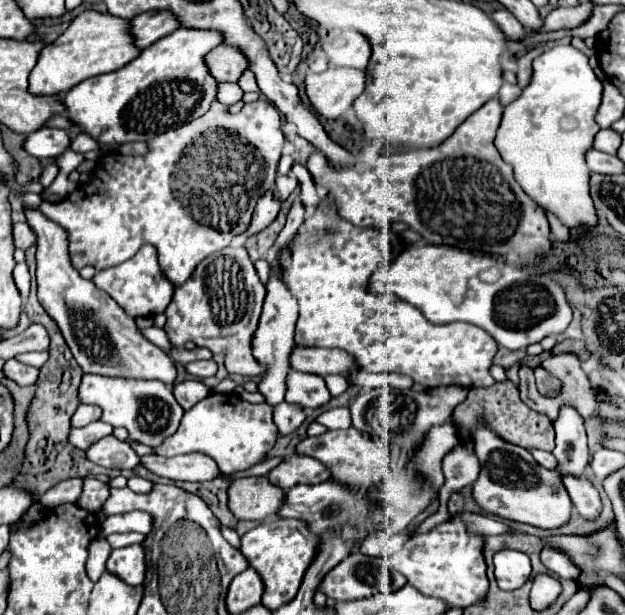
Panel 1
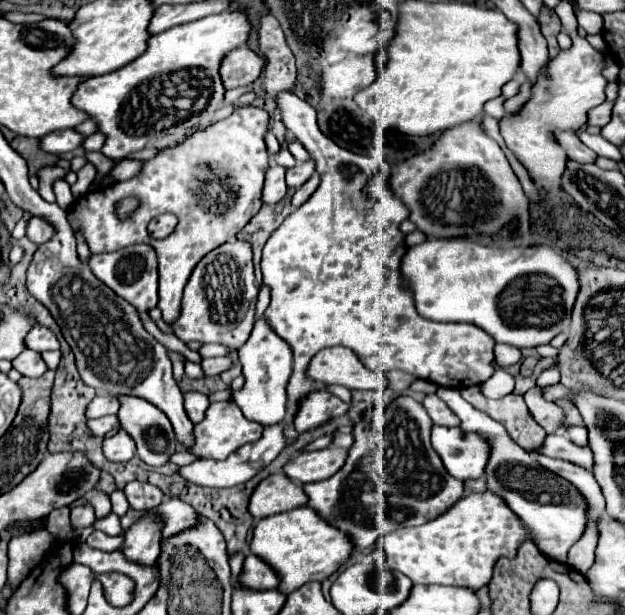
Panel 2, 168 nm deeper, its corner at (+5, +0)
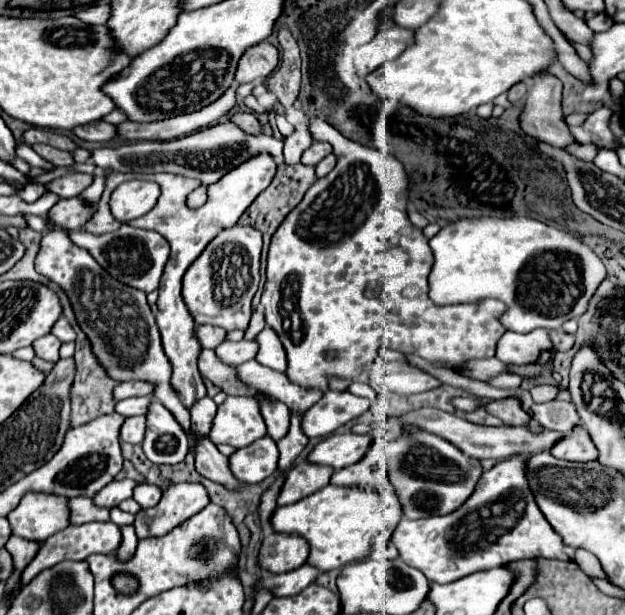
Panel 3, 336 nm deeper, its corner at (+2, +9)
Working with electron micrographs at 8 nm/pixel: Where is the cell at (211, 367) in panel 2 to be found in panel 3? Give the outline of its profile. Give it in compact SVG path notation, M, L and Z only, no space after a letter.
M225 341L221 343L215 353L221 357L221 361L227 361L229 365L241 365L249 359L255 359L257 355L257 349L259 349L259 343L257 341Z

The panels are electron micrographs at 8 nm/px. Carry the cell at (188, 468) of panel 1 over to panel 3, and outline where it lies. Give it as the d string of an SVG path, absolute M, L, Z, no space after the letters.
M263 437L261 441L235 451L235 455L231 455L231 469L237 473L239 481L261 483L275 473L277 459L277 443L271 437Z

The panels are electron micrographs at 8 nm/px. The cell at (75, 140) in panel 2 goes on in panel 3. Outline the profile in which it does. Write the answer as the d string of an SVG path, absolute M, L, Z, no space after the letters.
M93 121L89 125L83 125L81 129L73 129L73 133L79 139L97 141L97 143L109 143L109 141L113 141L113 139L119 137L117 127L111 125L111 123L105 123L105 121Z

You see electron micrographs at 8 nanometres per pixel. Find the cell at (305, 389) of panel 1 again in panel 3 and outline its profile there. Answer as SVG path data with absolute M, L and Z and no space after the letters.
M327 391L325 397L303 415L301 429L309 439L327 437L347 421L363 415L369 407L369 399L357 397L349 391Z

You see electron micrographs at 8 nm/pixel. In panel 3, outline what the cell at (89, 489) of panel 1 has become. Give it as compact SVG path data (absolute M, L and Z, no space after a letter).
M113 507L113 509L111 509L111 521L113 521L115 525L131 525L131 523L135 521L135 517L129 515L129 513L123 513L123 511L117 509L117 507Z

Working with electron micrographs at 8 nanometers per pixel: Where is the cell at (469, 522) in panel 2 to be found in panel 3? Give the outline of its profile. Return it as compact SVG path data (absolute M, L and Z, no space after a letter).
M513 455L485 471L475 493L457 511L417 521L403 519L393 533L393 545L399 549L399 557L407 565L423 571L429 581L441 585L517 559L545 557L573 561L575 549L563 547L561 537L535 503L527 483L527 457L529 455Z

